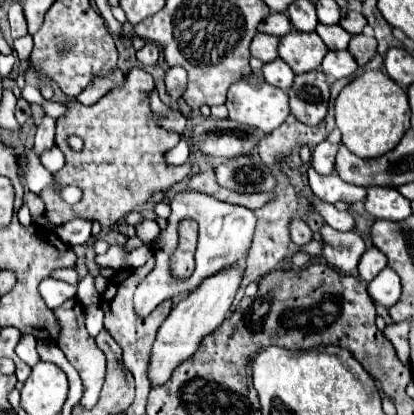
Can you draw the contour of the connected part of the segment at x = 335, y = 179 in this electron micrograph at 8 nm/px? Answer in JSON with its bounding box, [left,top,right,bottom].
[308,167,366,203]

